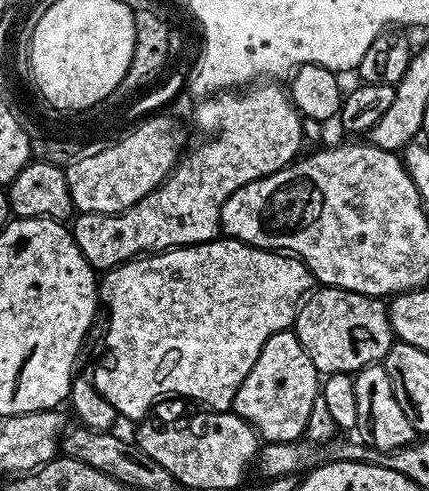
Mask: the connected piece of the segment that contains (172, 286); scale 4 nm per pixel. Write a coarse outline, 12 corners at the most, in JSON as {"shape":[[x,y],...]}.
{"shape":[[218,236],[104,271],[122,419],[228,411],[314,289]]}

